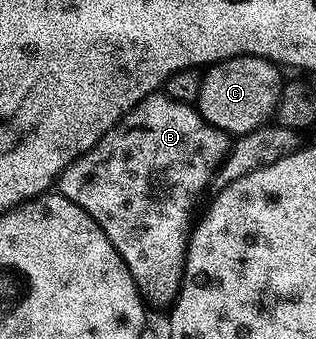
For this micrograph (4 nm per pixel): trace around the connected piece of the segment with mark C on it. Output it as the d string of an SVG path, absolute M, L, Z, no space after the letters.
M248 54L226 58L223 62L212 62L202 71L198 112L205 121L223 130L228 136L248 134L274 115L281 89L279 73L281 70L276 63Z

